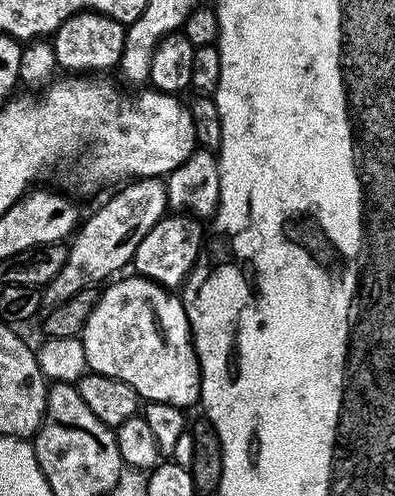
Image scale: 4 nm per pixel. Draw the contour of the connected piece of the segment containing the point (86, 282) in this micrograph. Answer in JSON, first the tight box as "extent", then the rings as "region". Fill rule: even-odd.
{"extent":[42,178,168,309],"region":[[[132,178],[124,182],[116,195],[111,195],[91,216],[80,222],[67,247],[67,260],[61,273],[42,288],[43,307],[50,309],[69,301],[73,293],[95,287],[110,280],[123,266],[130,264],[137,253],[137,245],[145,241],[145,233],[168,214],[167,185],[162,178]],[[111,275],[111,276],[110,276]],[[103,279],[103,280],[102,280]],[[100,282],[100,283],[99,283]]]}

